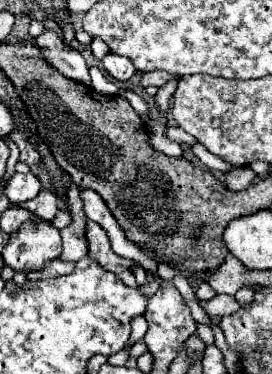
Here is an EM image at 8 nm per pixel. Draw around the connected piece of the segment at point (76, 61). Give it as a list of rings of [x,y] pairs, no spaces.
[[[44,29],[44,33],[38,35],[34,41],[36,41],[36,45],[42,49],[44,59],[46,59],[54,69],[58,69],[64,77],[70,77],[70,79],[74,79],[76,83],[90,85],[88,65],[86,65],[84,57],[82,57],[76,49],[66,47],[66,45],[62,43],[62,39],[58,37],[56,31]]]

